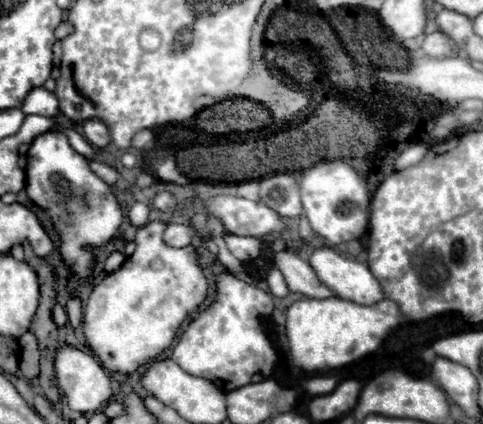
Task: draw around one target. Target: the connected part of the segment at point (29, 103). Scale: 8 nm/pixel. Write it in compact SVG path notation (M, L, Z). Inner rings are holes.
M46 88L32 90L22 106L24 114L38 114L38 116L54 116L58 112L58 100L54 92L48 92Z

